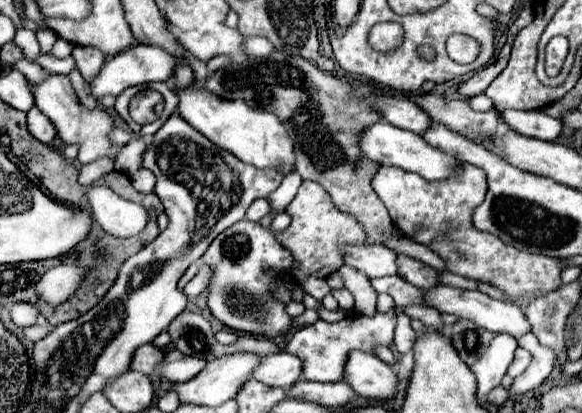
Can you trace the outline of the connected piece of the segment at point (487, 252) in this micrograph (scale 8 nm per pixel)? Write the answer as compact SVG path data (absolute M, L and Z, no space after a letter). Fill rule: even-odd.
M463 163L463 169L453 173L449 179L427 181L399 167L381 165L371 179L371 185L385 203L391 221L409 239L423 243L439 253L447 263L447 271L469 277L473 281L485 281L505 291L521 309L525 309L531 299L555 291L561 285L563 269L557 259L519 251L513 245L503 243L493 233L483 233L473 227L471 211L479 205L479 201L485 199L487 193L487 179L483 169Z

